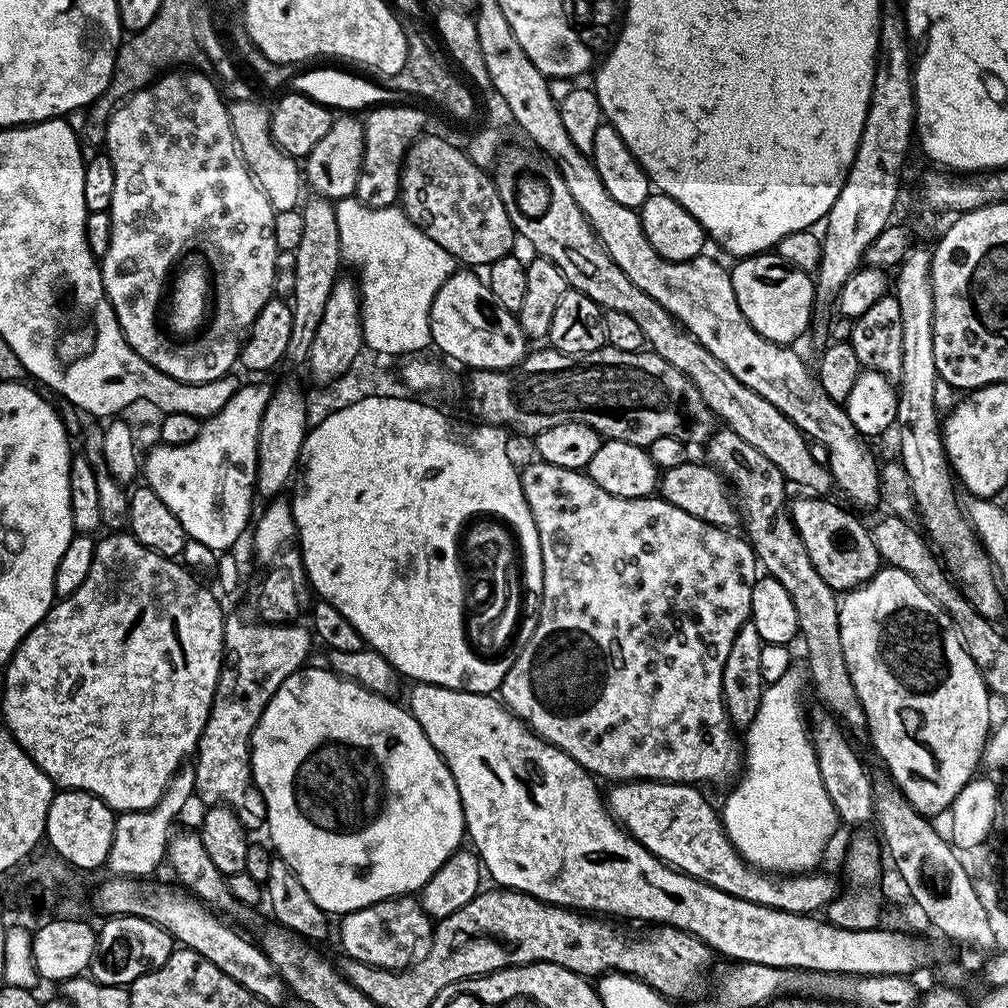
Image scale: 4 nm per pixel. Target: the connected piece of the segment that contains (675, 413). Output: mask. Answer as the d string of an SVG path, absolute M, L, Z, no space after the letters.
M544 346L541 352L529 351L513 368L505 368L503 372L476 370L469 376L472 377L468 380L468 408L485 425L498 424L508 430L517 428L535 434L562 422L582 422L598 430L601 437L630 442L639 448L671 436L704 442L714 432L712 411L704 405L694 382L651 350L623 352L605 346L590 354L562 354L556 348Z

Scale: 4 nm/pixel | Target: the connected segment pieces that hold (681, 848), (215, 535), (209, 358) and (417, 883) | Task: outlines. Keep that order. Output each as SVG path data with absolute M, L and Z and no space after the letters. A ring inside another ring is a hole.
M630 780L613 783L609 788L612 788L606 792L609 812L650 854L695 880L734 894L734 898L783 912L816 914L827 909L841 891L842 884L821 870L807 874L769 874L753 870L724 833L721 813L712 809L699 787L658 780Z
M241 383L234 398L201 423L200 433L191 442L160 442L143 457L143 483L170 506L189 541L202 543L215 554L232 550L240 535L249 531L254 516L252 496L257 495L258 426L262 426L262 414L271 396L269 385Z
M169 70L157 76L147 88L143 88L141 92L132 93L127 100L123 101L108 120L108 133L103 147L110 162L114 162L114 198L110 209L112 218L110 246L102 258L100 272L104 275L104 289L108 295L108 301L112 304L114 314L122 326L124 337L128 339L134 351L142 358L146 358L146 362L150 362L150 366L154 366L162 374L178 382L197 384L222 378L237 367L240 349L248 339L248 331L252 329L254 318L258 318L262 306L266 306L266 302L273 299L275 292L272 291L276 288L276 256L278 257L278 249L274 242L274 218L277 212L270 206L270 198L266 198L266 194L260 189L258 182L252 177L252 171L248 169L242 158L230 122L229 105L224 104L223 98L220 97L220 92L216 89L217 81L211 75L208 77L200 72L188 71L192 70ZM192 266L204 272L204 282L206 282L204 306L202 306L198 324L188 332L180 332L172 322L176 286L182 274Z
M305 666L300 671L290 674L290 678L286 678L282 686L278 686L258 726L252 731L252 779L255 791L258 796L260 792L265 806L268 807L266 824L268 820L268 832L272 835L271 847L274 852L276 847L275 855L285 860L290 870L294 870L298 882L306 886L310 898L314 898L314 902L318 902L321 910L329 914L347 914L395 896L419 893L423 885L430 881L431 876L466 840L462 802L458 798L458 786L454 786L450 770L445 766L438 750L430 746L430 738L426 738L422 726L418 726L412 713L403 703L395 704L396 702L395 699L379 696L358 686L353 680L342 678L327 667Z

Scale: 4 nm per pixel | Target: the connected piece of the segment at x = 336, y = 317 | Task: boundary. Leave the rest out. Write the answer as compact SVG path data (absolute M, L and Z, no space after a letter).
M337 279L336 285L330 290L330 300L326 302L322 323L318 325L314 342L310 345L306 368L312 371L316 384L320 386L332 385L336 379L346 374L360 348L365 347L360 290L355 279L344 279Z

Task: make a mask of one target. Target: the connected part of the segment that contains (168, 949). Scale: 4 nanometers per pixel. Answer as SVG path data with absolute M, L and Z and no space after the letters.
M109 916L103 922L105 924L99 925L96 934L96 945L90 965L90 975L99 984L118 986L119 988L130 986L138 978L142 978L142 974L150 974L154 970L158 970L158 966L166 963L174 951L174 941L169 932L162 930L162 926L158 926L146 918L141 916Z

